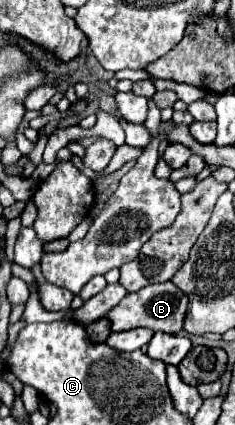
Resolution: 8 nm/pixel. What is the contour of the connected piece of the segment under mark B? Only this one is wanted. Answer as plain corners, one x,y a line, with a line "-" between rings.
164,282
164,284
150,284
144,290
126,294
126,298
118,306
114,306
114,310
106,314
106,318
110,318
114,332
146,326
154,332
178,334
184,330
186,310
188,310
188,296
174,282

